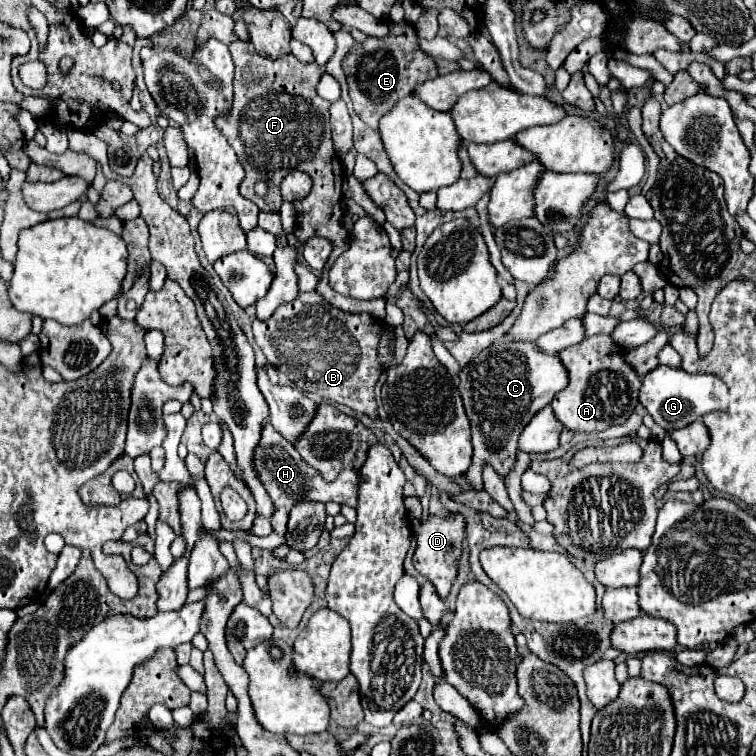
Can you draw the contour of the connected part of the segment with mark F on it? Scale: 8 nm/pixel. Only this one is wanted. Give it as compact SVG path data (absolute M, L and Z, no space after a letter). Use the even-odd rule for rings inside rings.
M240 40L230 44L230 54L234 58L234 102L232 110L228 112L228 118L218 116L216 128L226 136L228 144L234 148L238 160L242 162L246 170L246 178L268 178L268 186L272 192L272 210L280 210L282 196L280 196L280 180L288 174L294 166L302 172L308 172L314 180L314 186L310 194L302 200L298 200L296 206L296 228L294 236L298 238L310 238L314 234L320 234L324 238L330 238L334 242L329 259L324 266L324 272L320 276L320 282L316 286L316 292L324 296L332 306L344 310L344 312L366 312L376 316L378 320L385 318L385 297L372 300L358 300L346 298L332 290L328 284L328 270L332 267L336 258L346 252L346 246L350 246L348 232L340 226L340 218L344 214L342 208L342 160L332 148L332 136L330 136L330 102L322 100L316 92L316 84L322 76L322 68L318 64L302 64L294 54L284 56L280 60L262 58L252 44L244 44ZM254 90L262 92L262 108L254 108Z

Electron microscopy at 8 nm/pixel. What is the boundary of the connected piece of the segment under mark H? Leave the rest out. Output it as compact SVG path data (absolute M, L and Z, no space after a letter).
M264 424L262 430L262 438L260 444L254 452L254 468L262 480L262 484L266 486L270 498L274 500L274 506L280 508L292 508L298 502L304 500L316 500L316 502L338 502L338 504L346 504L356 508L358 506L358 472L356 470L344 470L340 472L340 476L326 484L318 472L314 472L296 452L296 448L286 442L284 438L280 438L280 434L270 426Z

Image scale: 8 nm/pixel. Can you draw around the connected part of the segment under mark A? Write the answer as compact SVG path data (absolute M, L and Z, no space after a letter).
M588 336L580 344L562 350L560 360L568 368L570 384L554 396L550 406L566 430L598 432L626 422L638 406L642 378L638 378L636 370L624 362L622 348L612 340L612 336Z

